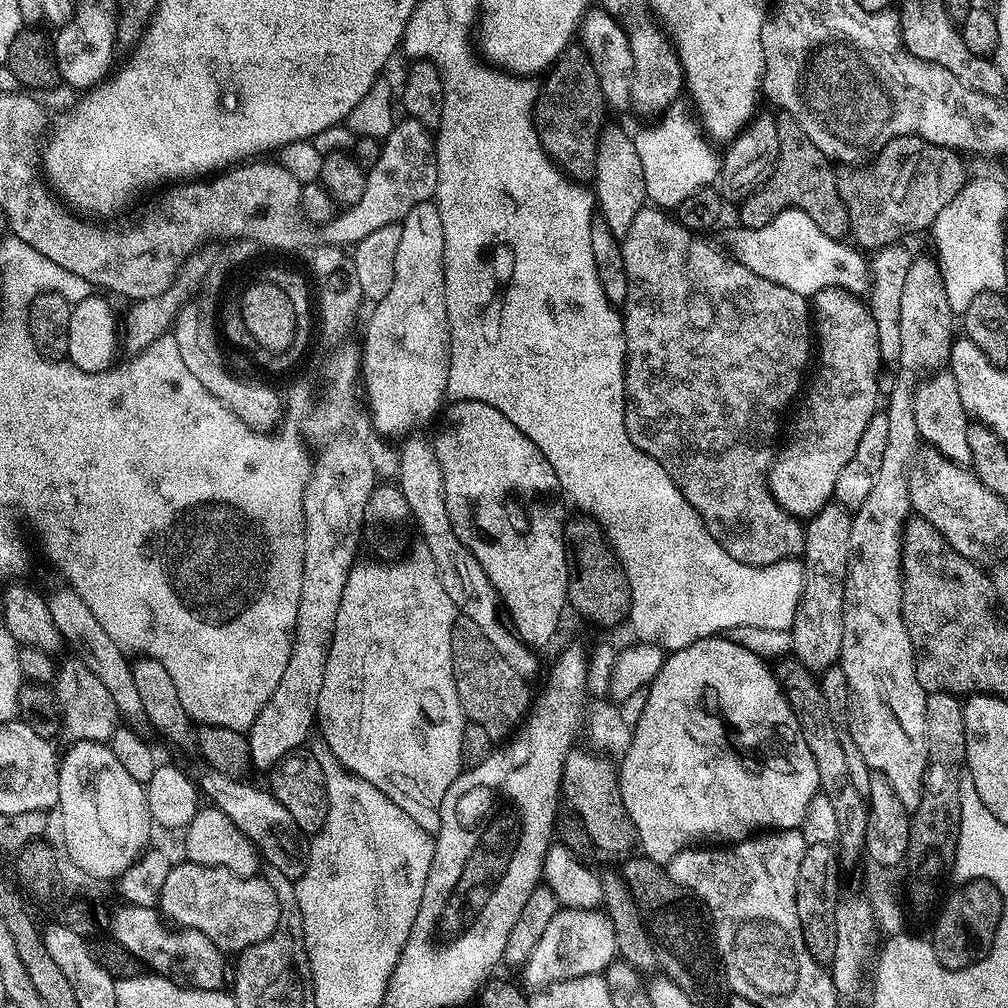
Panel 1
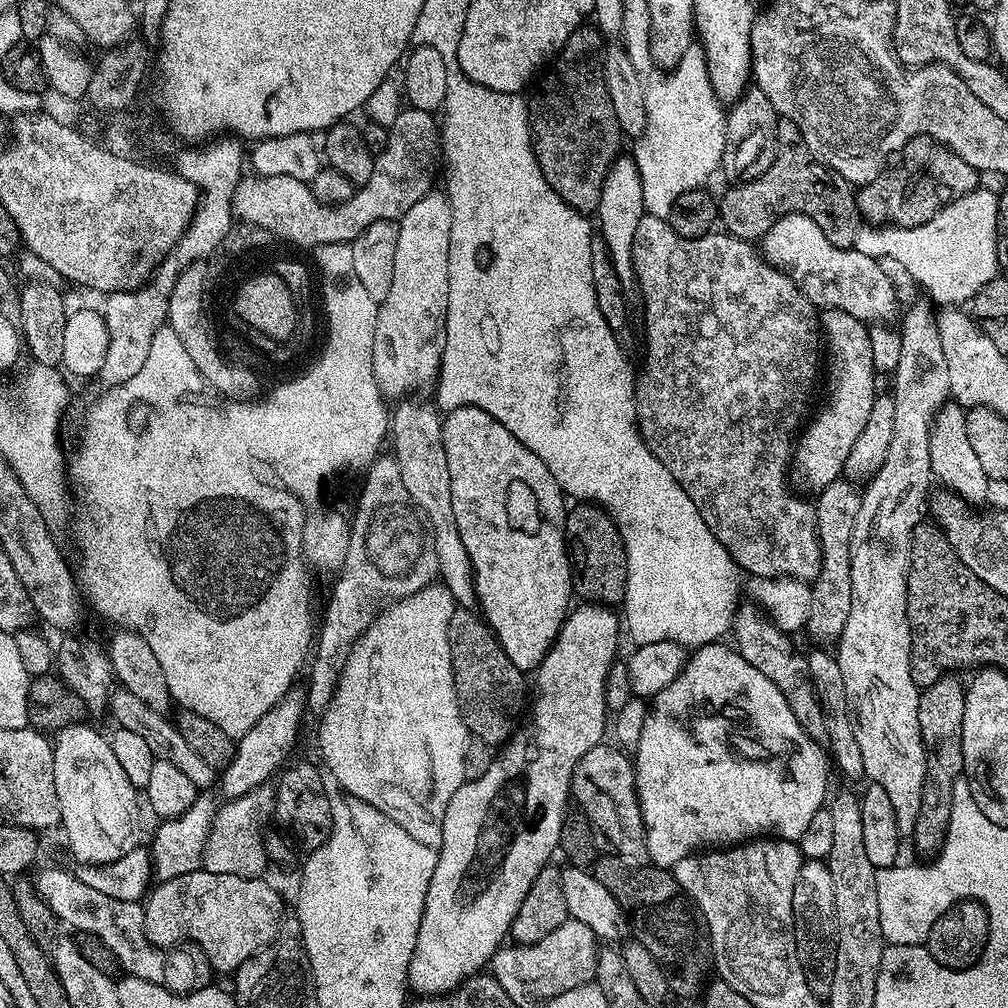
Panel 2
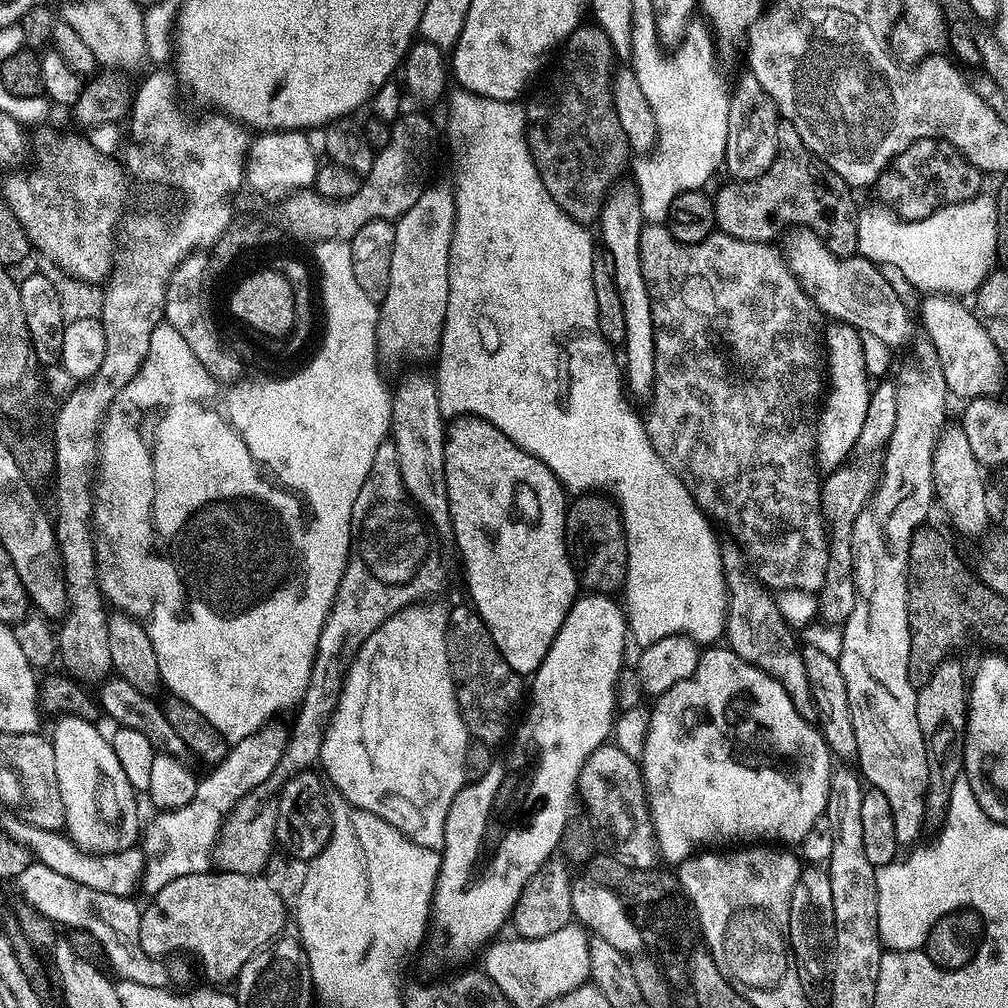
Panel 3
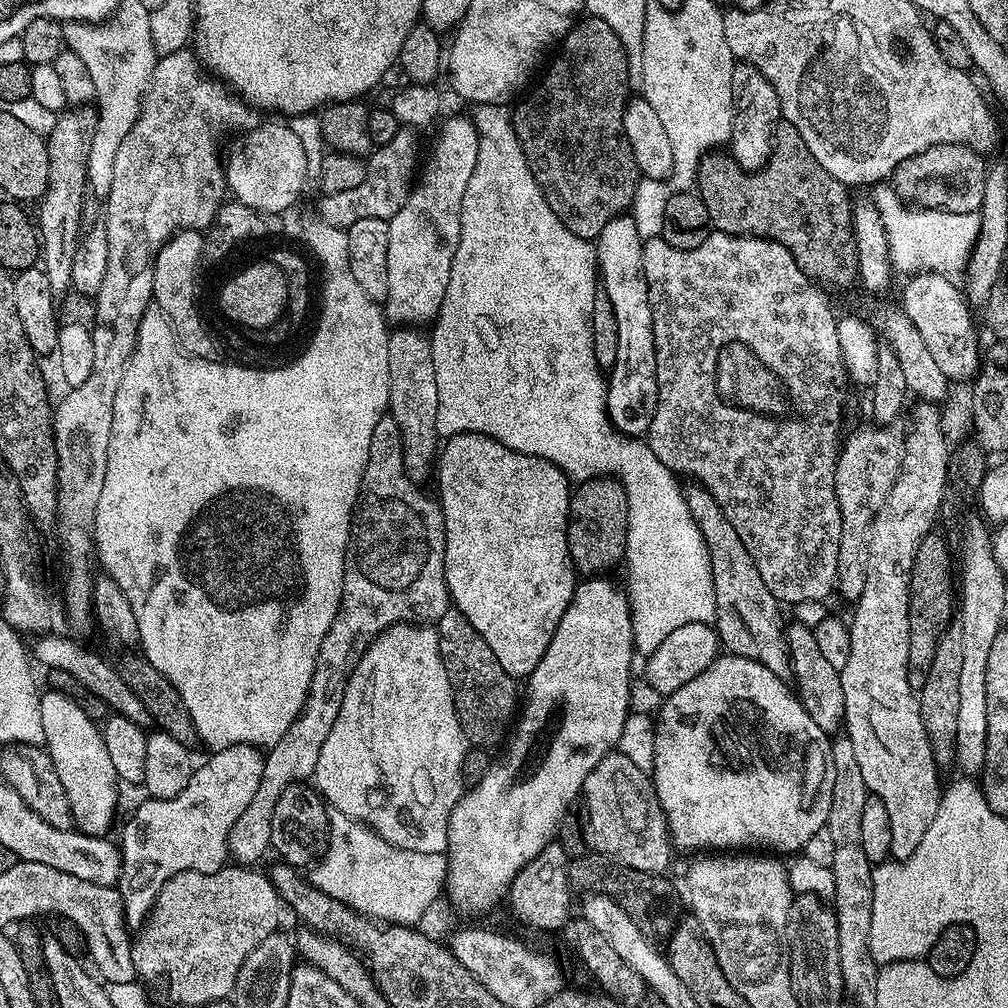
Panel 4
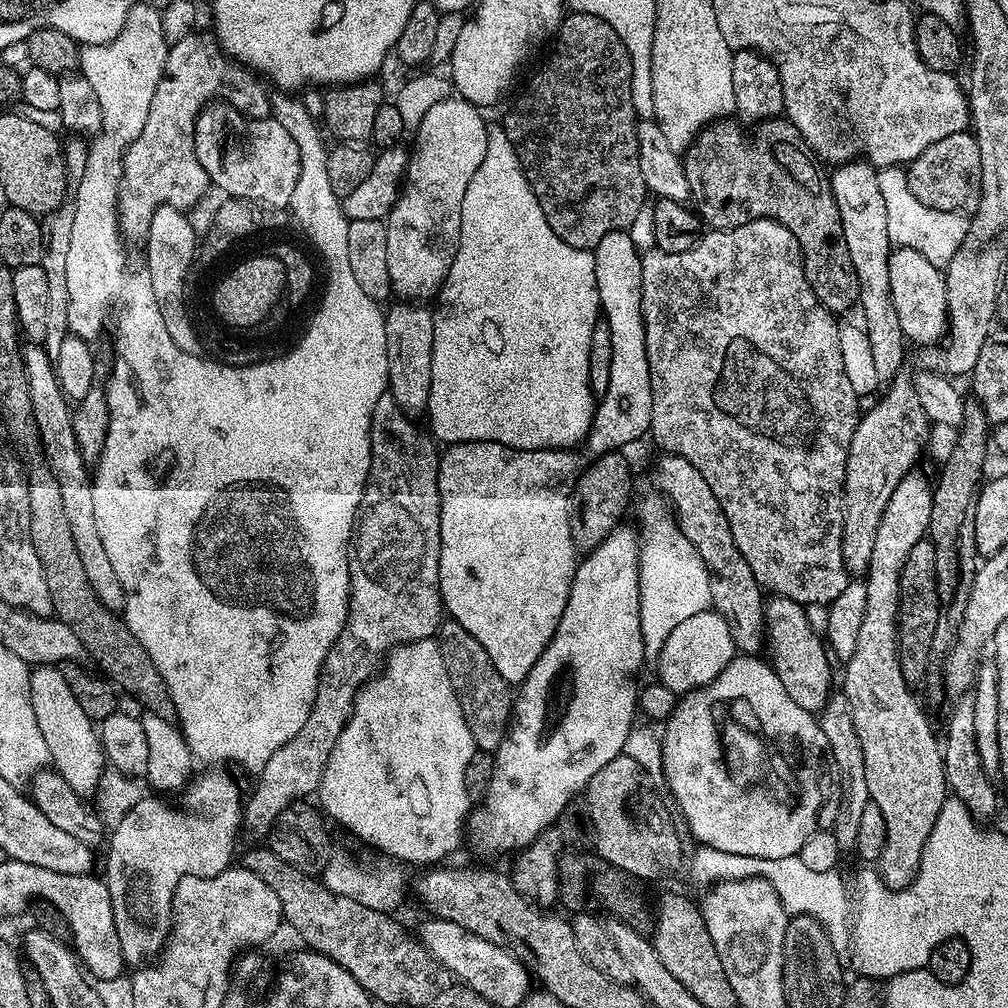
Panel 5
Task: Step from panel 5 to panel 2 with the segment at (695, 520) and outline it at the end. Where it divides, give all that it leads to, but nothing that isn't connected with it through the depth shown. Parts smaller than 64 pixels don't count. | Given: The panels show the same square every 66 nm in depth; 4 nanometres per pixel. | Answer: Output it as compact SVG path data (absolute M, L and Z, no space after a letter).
M741 603L736 609L736 614L732 618L730 636L733 636L734 647L754 670L762 670L778 690L782 690L782 698L786 698L786 706L790 706L790 711L794 713L794 718L806 730L806 734L811 740L824 742L828 740L826 730L826 714L824 707L820 705L820 699L816 696L816 686L810 670L808 669L808 657L802 651L792 645L793 637L787 632L783 632L777 624L773 624L768 613L760 607L759 603Z

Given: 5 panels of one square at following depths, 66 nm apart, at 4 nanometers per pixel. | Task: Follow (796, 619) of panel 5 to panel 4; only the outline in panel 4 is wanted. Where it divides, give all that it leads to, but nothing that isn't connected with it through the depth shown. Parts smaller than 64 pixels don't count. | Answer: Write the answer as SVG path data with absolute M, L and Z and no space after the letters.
M792 622L787 625L786 635L788 638L788 653L792 663L791 679L796 680L794 683L795 691L798 693L801 702L804 703L804 709L814 718L814 723L822 731L829 734L836 734L841 731L844 723L844 699L842 698L842 682L840 681L840 668L832 665L830 657L824 653L824 648L820 645L820 640L816 637L817 633L813 629L807 628L799 622Z

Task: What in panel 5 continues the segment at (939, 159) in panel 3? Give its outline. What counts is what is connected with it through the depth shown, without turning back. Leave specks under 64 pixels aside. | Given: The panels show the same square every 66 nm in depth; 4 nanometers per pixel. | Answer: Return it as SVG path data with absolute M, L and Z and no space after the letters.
M968 130L955 132L942 138L942 142L934 142L934 146L926 146L926 150L907 165L906 179L914 198L934 210L975 210L982 190L982 154L978 154L975 135Z

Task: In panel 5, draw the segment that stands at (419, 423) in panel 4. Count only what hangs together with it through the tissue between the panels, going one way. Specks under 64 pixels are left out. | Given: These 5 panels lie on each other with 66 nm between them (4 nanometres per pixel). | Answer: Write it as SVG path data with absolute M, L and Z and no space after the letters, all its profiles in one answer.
M400 300L396 303L398 304L385 311L384 318L388 359L387 391L403 412L423 413L430 398L430 358L434 346L433 311L418 302Z

